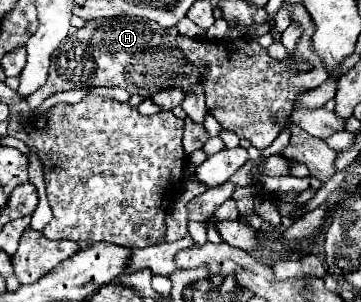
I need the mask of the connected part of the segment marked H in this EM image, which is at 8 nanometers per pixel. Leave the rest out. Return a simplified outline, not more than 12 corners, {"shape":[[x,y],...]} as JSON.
{"shape":[[101,17],[51,55],[35,107],[57,91],[153,97],[201,85],[227,131],[265,149],[295,97],[327,81],[297,41],[191,39]]}

